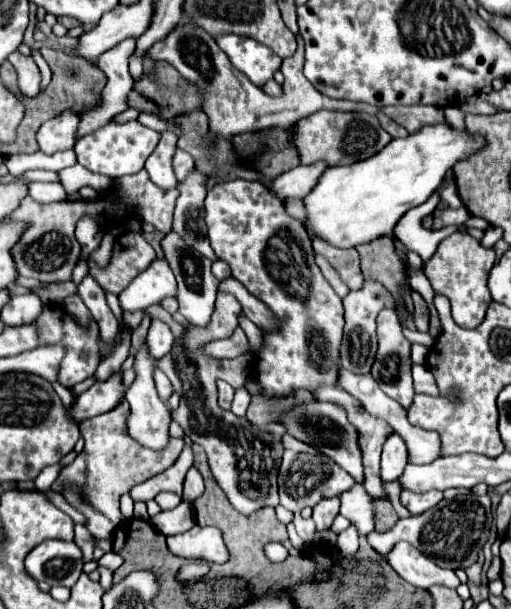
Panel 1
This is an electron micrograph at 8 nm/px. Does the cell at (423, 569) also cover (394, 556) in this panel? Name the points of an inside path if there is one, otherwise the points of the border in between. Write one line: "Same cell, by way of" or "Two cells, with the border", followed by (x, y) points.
Same cell, by way of (409, 561)

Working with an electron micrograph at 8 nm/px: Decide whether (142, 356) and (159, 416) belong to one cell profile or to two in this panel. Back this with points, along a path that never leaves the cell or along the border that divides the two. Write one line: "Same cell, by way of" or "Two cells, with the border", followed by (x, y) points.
Same cell, by way of (148, 409)

